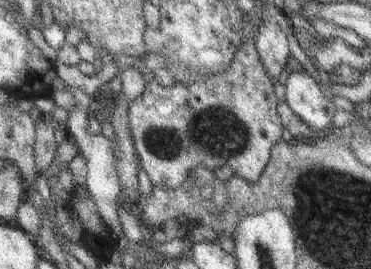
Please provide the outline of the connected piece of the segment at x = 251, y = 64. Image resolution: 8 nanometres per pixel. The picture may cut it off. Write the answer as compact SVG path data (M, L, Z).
M252 39L238 46L230 64L220 74L186 87L178 84L164 87L154 80L148 82L140 97L130 103L127 110L131 140L140 168L151 184L164 190L176 188L198 167L212 171L228 166L232 169L233 177L242 178L248 183L254 182L268 163L271 147L281 141L283 128L275 110L277 102L271 80L258 59Z

